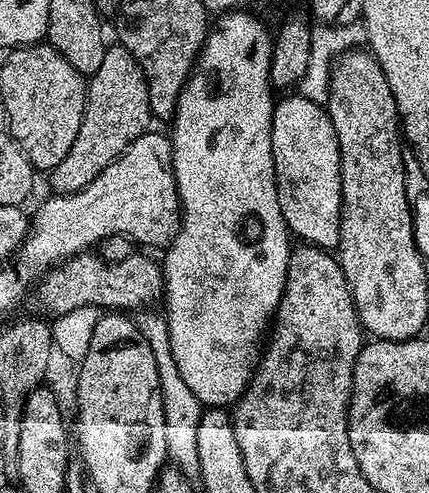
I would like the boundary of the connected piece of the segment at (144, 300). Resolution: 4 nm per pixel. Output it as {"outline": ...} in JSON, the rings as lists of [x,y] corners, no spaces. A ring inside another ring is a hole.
{"outline":[[[97,252],[76,254],[60,266],[54,266],[40,279],[37,298],[49,316],[66,314],[84,306],[114,308],[121,312],[137,312],[152,307],[149,305],[162,297],[165,275],[162,263],[145,254],[148,253],[134,252],[118,263],[106,262]]]}

